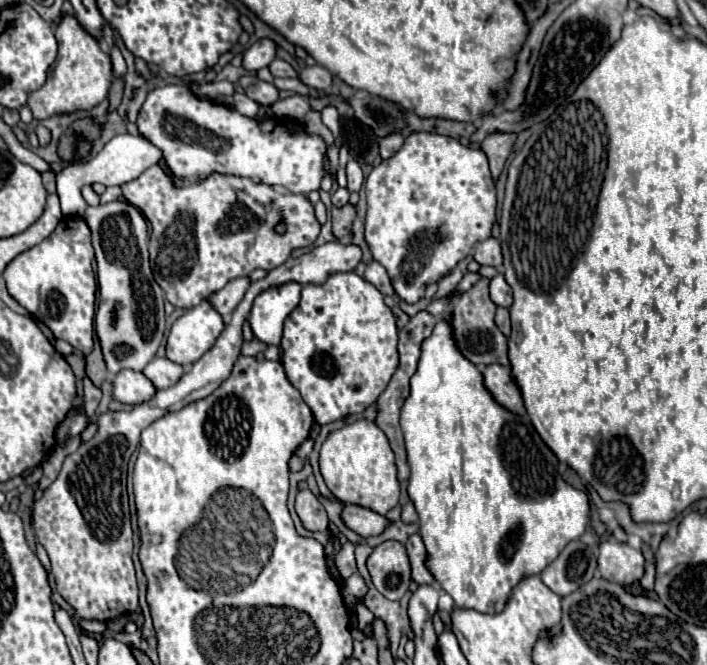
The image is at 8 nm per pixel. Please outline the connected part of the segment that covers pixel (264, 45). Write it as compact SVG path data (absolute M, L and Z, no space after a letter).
M261 38L243 54L243 66L249 72L257 72L259 68L269 66L269 62L277 56L277 46L271 38Z

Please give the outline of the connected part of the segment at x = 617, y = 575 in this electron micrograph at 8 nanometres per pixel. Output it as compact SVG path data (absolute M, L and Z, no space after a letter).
M615 540L601 542L599 546L599 572L605 580L617 584L635 584L645 574L643 552L631 548L629 544L619 544Z

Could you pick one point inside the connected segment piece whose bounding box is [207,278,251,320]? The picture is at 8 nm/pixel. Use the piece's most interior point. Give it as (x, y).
(224, 301)

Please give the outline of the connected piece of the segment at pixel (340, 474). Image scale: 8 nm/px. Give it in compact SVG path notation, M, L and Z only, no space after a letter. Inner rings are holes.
M357 420L333 432L321 448L321 474L335 498L343 504L359 504L381 516L399 504L399 482L393 450L383 430L369 420Z

